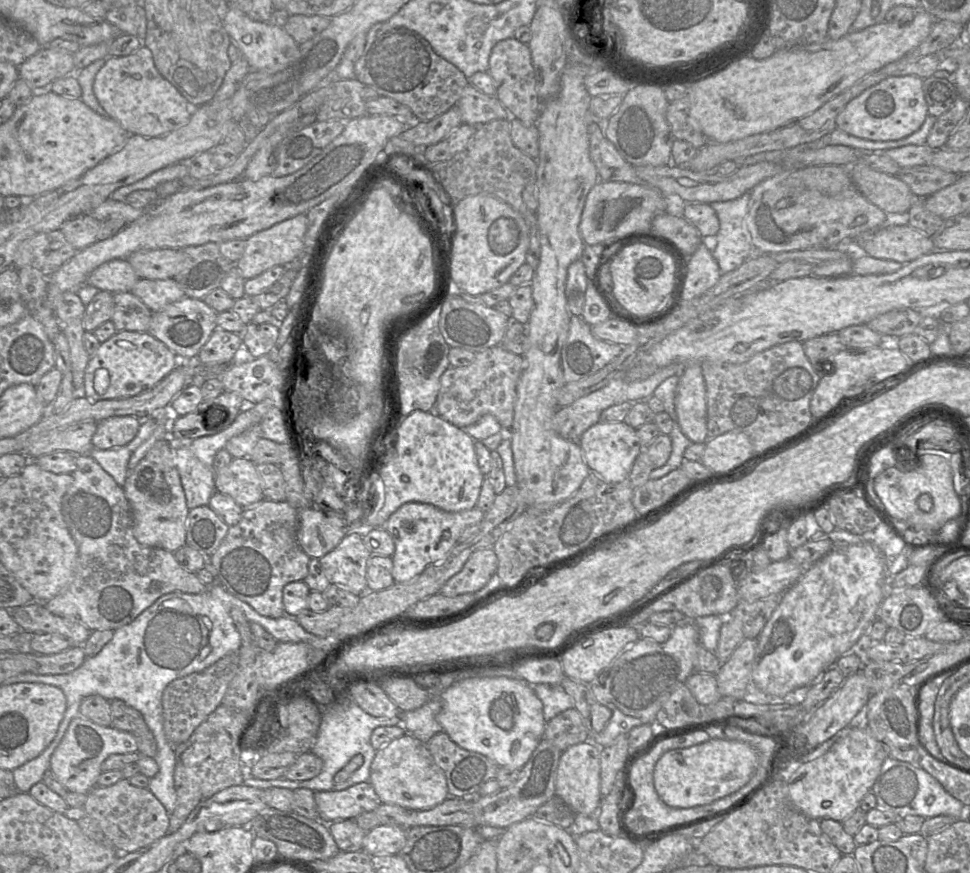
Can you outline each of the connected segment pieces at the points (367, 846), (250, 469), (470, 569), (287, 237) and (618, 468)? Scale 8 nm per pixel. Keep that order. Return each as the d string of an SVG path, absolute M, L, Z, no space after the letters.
M379 825L366 833L362 842L362 851L370 856L395 855L400 853L405 843L405 828Z
M249 457L233 458L230 464L215 471L215 490L232 497L243 508L264 500L261 478Z
M493 548L477 550L470 555L462 569L446 581L439 593L446 597L475 593L496 573L497 565Z
M299 214L250 236L246 239L244 253L235 263L235 268L245 280L248 280L259 276L274 266L290 265L303 250L306 231L307 216L306 214Z
M597 422L580 437L578 444L591 472L607 483L622 482L630 473L633 463L643 450L636 429L626 422Z

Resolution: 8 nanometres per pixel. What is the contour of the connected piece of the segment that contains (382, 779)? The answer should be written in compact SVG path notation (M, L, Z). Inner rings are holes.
M404 734L376 751L370 766L369 783L382 804L408 810L428 810L449 797L444 772L435 763L426 744L411 734Z

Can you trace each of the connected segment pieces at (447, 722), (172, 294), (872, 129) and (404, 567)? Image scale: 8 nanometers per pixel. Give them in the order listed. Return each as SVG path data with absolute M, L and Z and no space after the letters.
M471 677L452 684L441 694L437 722L459 747L480 753L498 767L520 770L543 739L543 704L522 679Z
M174 278L139 279L130 291L153 313L185 297L185 293Z
M891 76L852 99L837 116L836 127L862 139L892 141L916 132L928 115L923 79L918 76Z
M408 502L400 506L386 521L384 529L395 544L392 555L392 577L395 583L404 583L421 574L428 566L441 562L457 544L462 531L470 525L480 524L484 512L476 506L460 512L446 512L433 505Z

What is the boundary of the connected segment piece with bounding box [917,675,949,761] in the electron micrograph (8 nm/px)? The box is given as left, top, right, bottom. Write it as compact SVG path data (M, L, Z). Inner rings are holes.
M949 675L940 676L928 683L921 691L917 732L920 744L937 760L943 761L943 755L936 743L933 730L934 706L938 691Z

